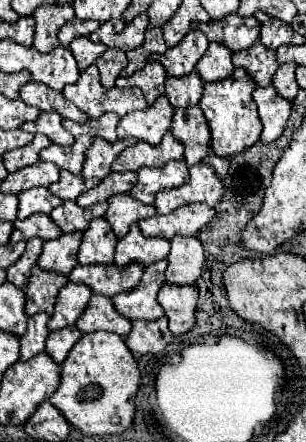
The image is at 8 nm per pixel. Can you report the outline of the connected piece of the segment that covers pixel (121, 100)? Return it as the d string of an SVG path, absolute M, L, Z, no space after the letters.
M95 65L87 67L87 71L81 73L77 83L67 85L63 89L63 95L81 111L85 111L91 119L97 119L99 115L109 111L123 117L131 111L143 111L149 107L139 87L105 89L99 81L99 71Z

